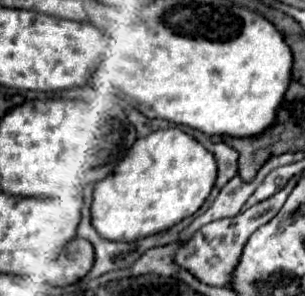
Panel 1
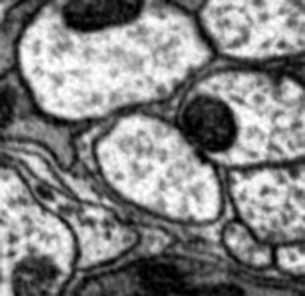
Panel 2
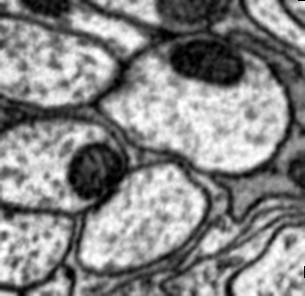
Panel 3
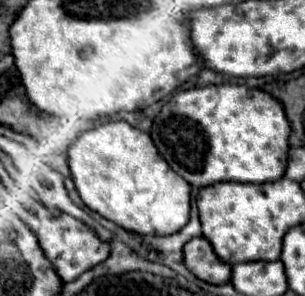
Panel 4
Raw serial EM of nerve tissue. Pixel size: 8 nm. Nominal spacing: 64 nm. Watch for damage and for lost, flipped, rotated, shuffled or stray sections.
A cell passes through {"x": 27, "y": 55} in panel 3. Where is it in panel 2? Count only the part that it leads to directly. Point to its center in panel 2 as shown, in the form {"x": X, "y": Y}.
{"x": 279, "y": 17}

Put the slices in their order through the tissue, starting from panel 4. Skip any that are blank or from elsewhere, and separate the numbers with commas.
4, 1, 2, 3

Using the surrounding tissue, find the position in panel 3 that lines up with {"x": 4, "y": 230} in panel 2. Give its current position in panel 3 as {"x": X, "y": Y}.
{"x": 293, "y": 282}

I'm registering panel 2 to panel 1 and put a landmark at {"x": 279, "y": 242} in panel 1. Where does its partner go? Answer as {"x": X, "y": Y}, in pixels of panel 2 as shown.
{"x": 37, "y": 225}

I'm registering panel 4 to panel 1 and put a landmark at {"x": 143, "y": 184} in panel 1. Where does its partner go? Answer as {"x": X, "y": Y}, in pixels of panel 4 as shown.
{"x": 138, "y": 181}

